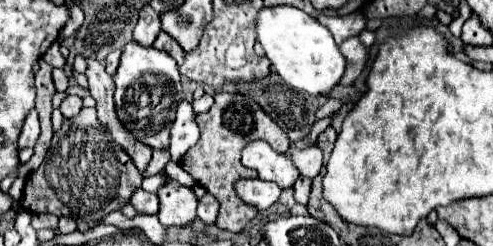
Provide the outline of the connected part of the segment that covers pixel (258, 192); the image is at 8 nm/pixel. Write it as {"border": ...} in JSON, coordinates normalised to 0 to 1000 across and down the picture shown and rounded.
{"border":[[[487,728],[479,744],[479,785],[483,801],[519,841],[519,850],[544,850],[548,833],[556,833],[572,785],[572,768],[552,744],[552,736],[531,736],[531,728]]]}

